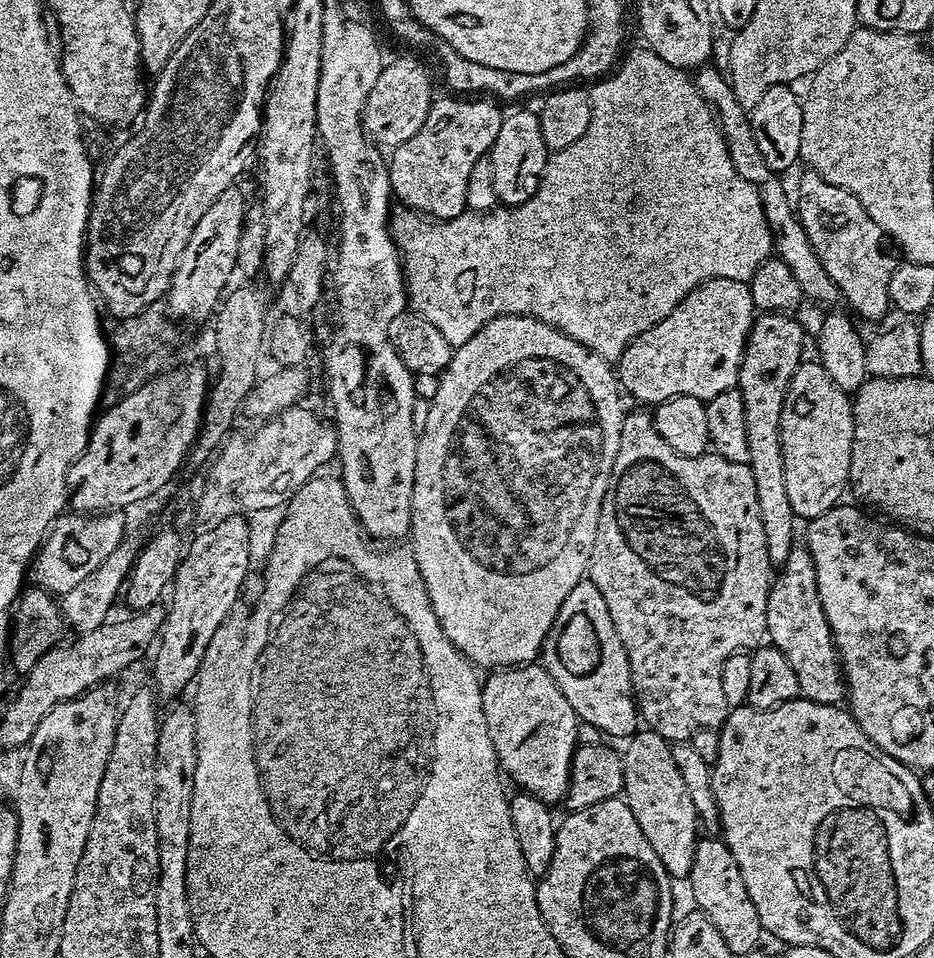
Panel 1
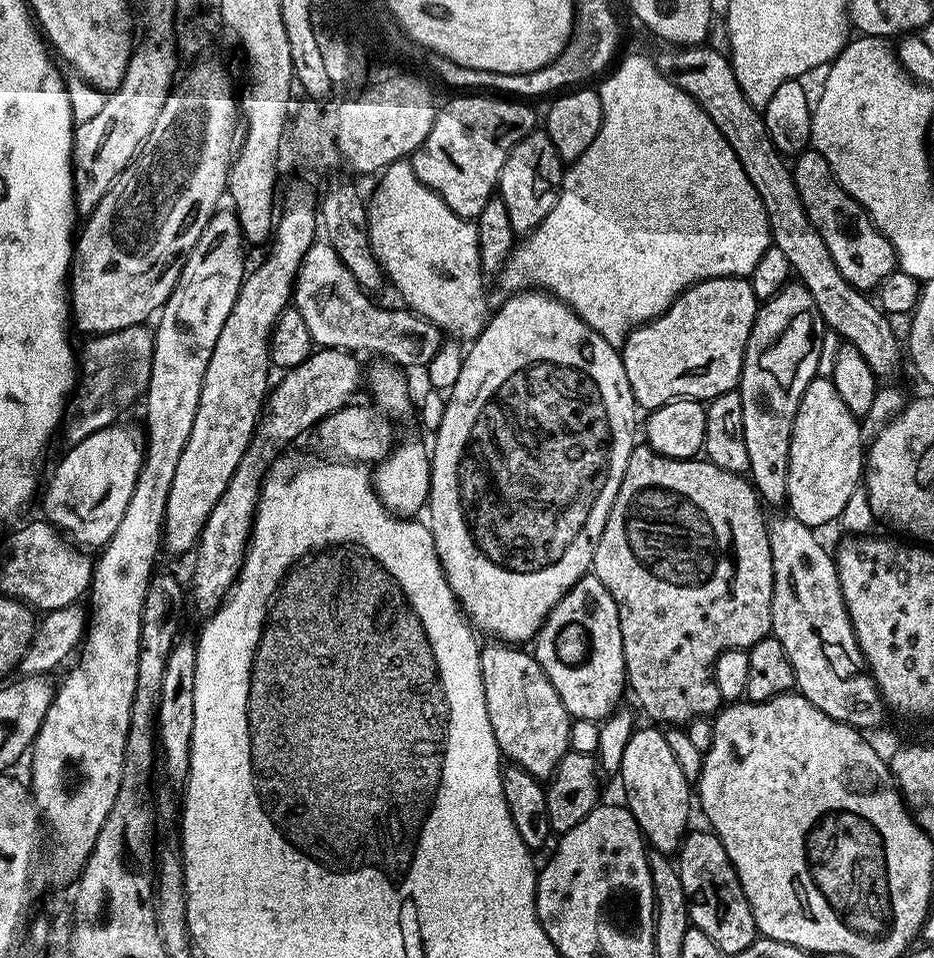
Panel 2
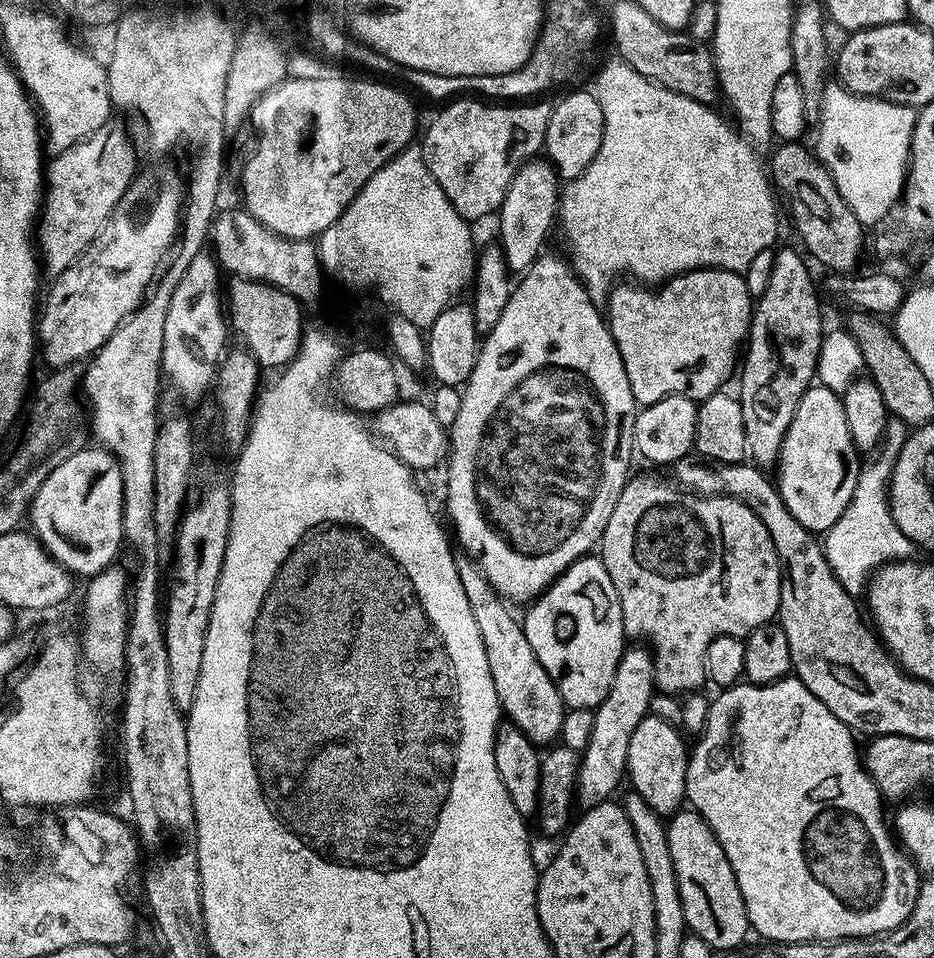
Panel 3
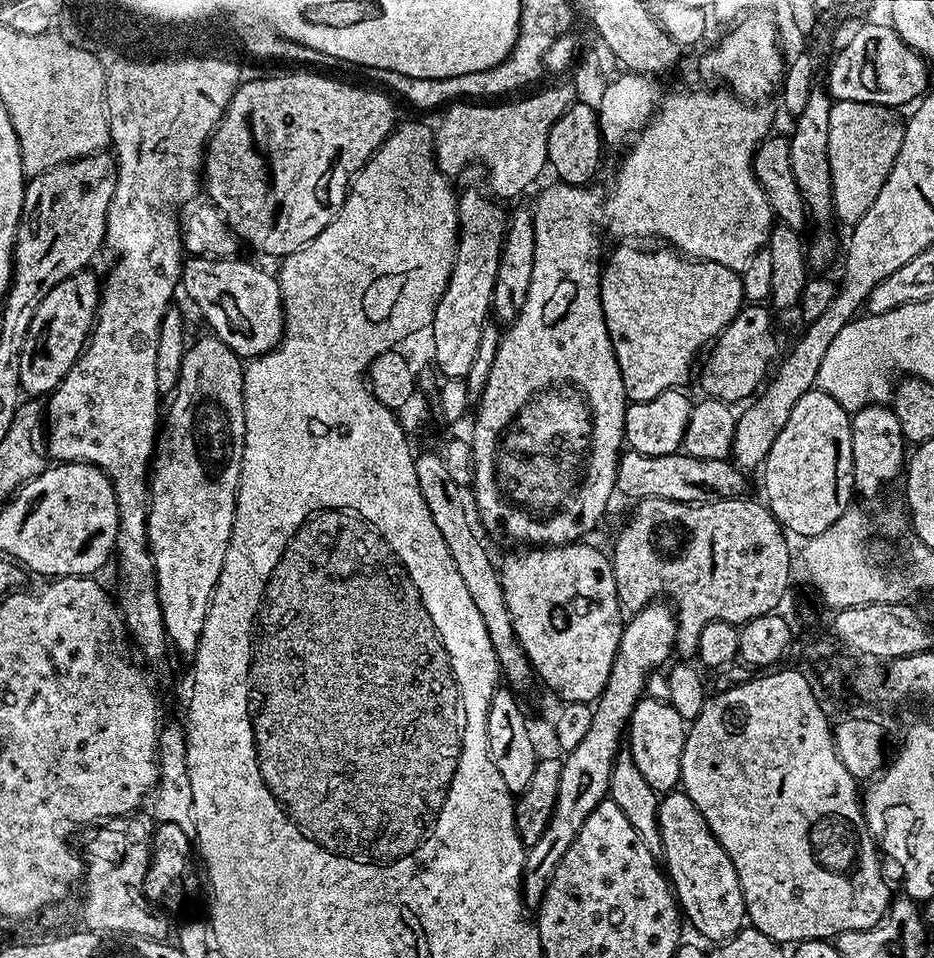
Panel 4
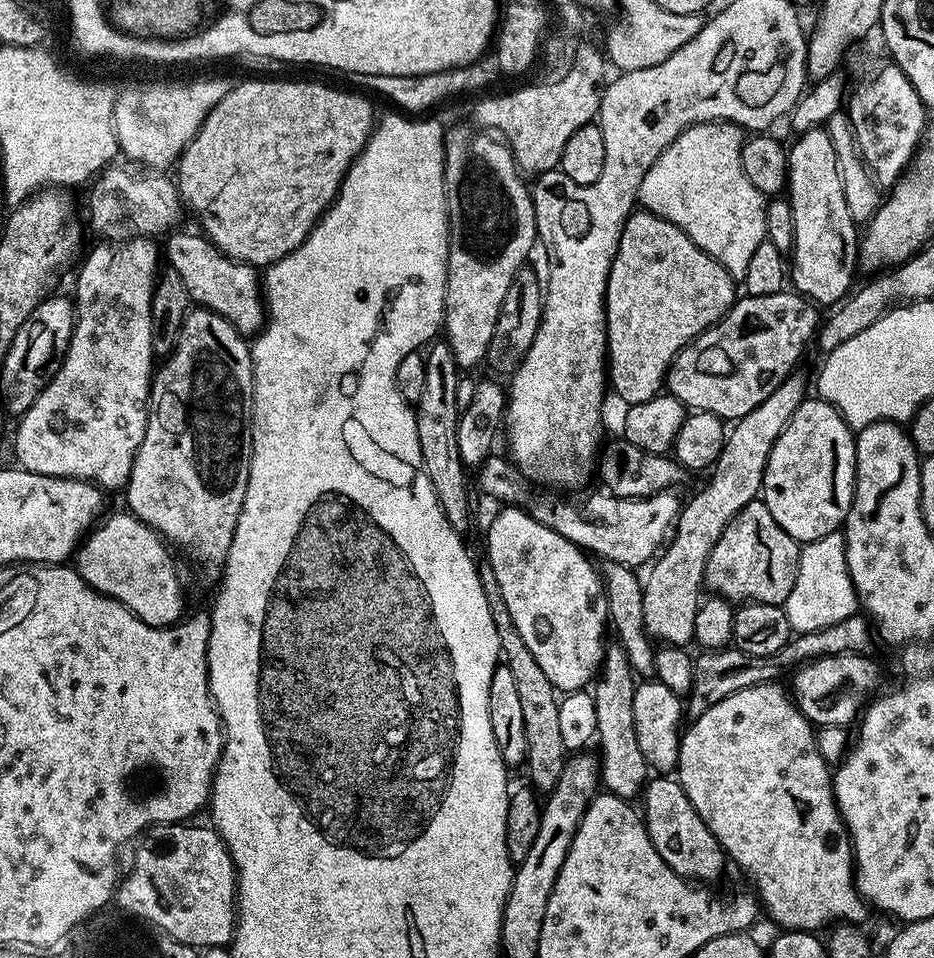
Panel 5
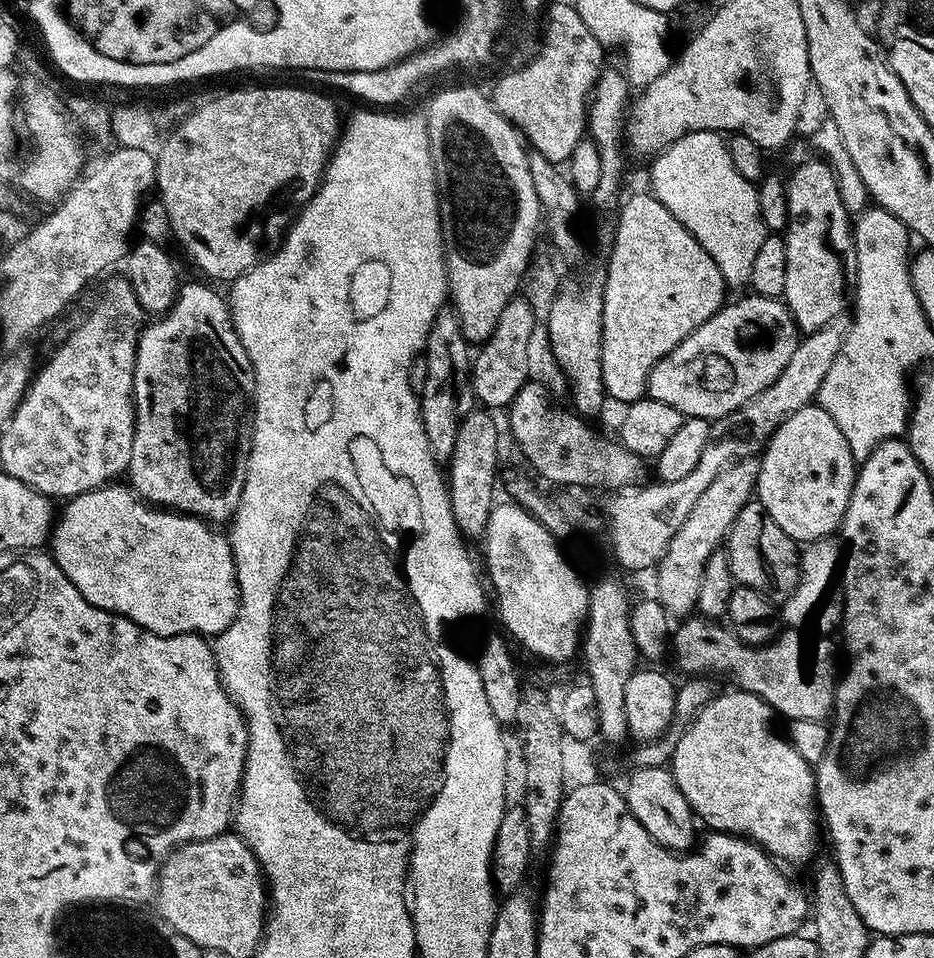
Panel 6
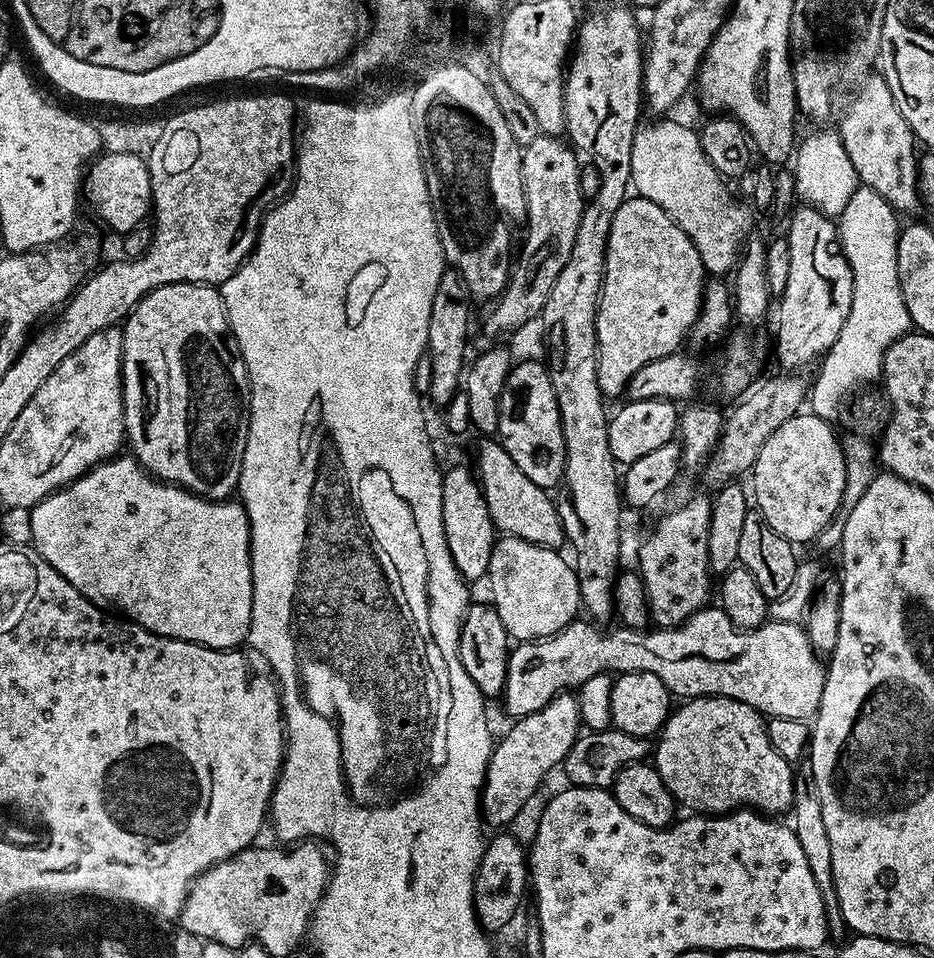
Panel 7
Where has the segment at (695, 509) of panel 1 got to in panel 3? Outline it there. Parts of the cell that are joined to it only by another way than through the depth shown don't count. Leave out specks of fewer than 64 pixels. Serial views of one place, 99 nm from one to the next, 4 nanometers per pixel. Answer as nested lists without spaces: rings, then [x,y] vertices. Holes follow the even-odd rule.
[[[640,476],[637,480],[636,477],[629,479],[618,498],[618,506],[614,506],[614,514],[610,514],[610,522],[606,522],[606,530],[600,535],[598,555],[606,566],[606,574],[610,574],[610,582],[614,582],[618,602],[622,606],[625,637],[632,642],[643,642],[650,649],[652,670],[656,680],[655,687],[661,693],[692,694],[703,689],[700,687],[706,684],[704,659],[706,650],[710,646],[710,642],[714,642],[714,638],[719,636],[747,638],[758,626],[771,624],[777,619],[780,610],[780,569],[782,565],[766,526],[762,526],[758,514],[754,514],[754,510],[750,510],[750,506],[746,506],[741,500],[736,500],[732,496],[697,494],[692,490],[681,490],[675,483],[672,484],[667,484],[666,481],[659,480],[656,476]]]

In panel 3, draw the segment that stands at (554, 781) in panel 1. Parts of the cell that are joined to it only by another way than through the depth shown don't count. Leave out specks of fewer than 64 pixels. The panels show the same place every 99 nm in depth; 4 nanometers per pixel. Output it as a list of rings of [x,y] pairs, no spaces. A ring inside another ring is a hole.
[[[460,554],[456,556],[456,569],[458,578],[462,578],[462,590],[466,590],[466,602],[470,602],[470,610],[474,613],[474,622],[478,622],[482,646],[486,646],[486,662],[490,662],[490,678],[494,678],[494,690],[503,715],[533,744],[551,745],[560,735],[566,711],[556,683],[550,674],[546,674],[542,662],[538,662],[524,633],[523,623],[512,617],[508,609],[511,607],[497,595],[479,567],[467,555]]]

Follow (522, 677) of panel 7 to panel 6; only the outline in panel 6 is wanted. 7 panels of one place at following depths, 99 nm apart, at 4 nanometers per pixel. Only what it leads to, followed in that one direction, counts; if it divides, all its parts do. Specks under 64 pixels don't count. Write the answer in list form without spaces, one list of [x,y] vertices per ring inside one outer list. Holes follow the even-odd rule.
[[[699,614],[693,615],[691,618],[684,618],[679,621],[680,629],[677,627],[673,631],[670,641],[670,656],[671,659],[676,659],[678,667],[684,671],[684,674],[688,676],[707,676],[709,678],[717,678],[716,676],[725,676],[728,680],[733,680],[735,687],[741,692],[749,692],[754,694],[758,698],[762,698],[772,707],[773,713],[784,715],[785,721],[797,720],[798,718],[814,718],[815,720],[827,721],[829,717],[833,715],[834,705],[836,702],[836,685],[838,683],[838,668],[836,672],[836,648],[838,652],[838,644],[832,640],[832,638],[817,638],[812,634],[805,634],[800,630],[784,630],[777,635],[775,640],[770,641],[768,644],[763,644],[757,648],[752,648],[749,644],[743,644],[739,638],[736,637],[735,632],[729,630],[723,623],[715,620],[707,619]]]

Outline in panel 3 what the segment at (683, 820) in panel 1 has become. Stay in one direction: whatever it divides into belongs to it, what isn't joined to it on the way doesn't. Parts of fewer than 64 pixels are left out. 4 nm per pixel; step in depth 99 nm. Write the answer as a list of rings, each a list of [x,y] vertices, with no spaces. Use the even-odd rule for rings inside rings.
[[[649,714],[642,718],[642,722],[638,722],[630,737],[626,776],[630,784],[632,780],[631,791],[638,793],[662,818],[671,817],[686,800],[684,787],[690,750],[684,746],[680,736],[682,734],[677,727]]]

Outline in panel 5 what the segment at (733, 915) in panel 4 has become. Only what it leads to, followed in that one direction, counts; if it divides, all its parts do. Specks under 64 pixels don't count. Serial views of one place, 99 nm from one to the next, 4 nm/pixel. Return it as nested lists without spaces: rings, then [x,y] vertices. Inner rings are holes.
[[[668,774],[653,775],[644,786],[643,800],[642,819],[650,834],[650,842],[654,842],[654,850],[658,850],[658,854],[662,854],[662,862],[666,862],[666,866],[670,866],[670,870],[674,870],[689,882],[708,882],[704,880],[716,880],[723,874],[726,857],[722,846],[718,842],[718,838],[714,838],[714,834],[710,834],[710,826],[706,826],[706,822],[702,822],[702,818],[690,802],[690,798],[686,798],[686,790],[682,790],[679,779]]]

